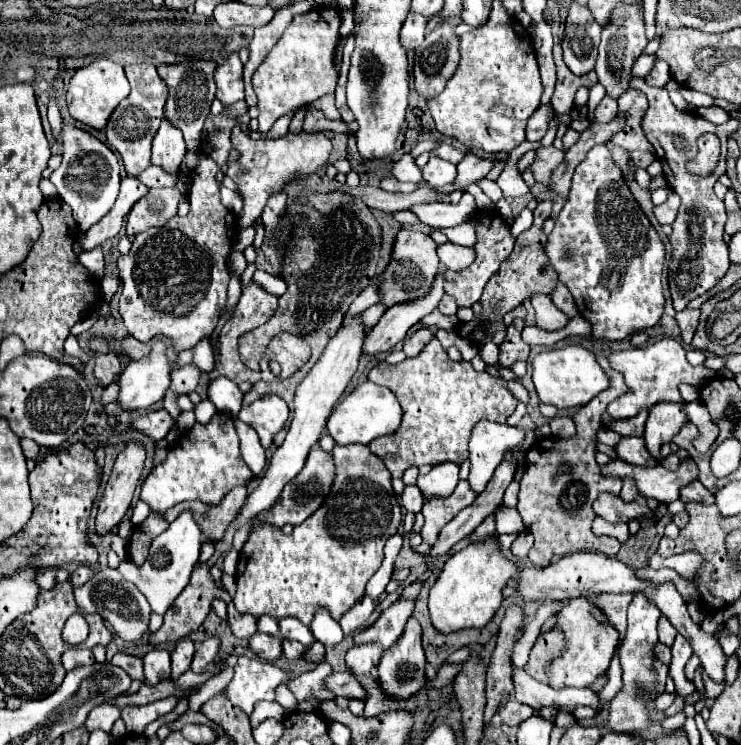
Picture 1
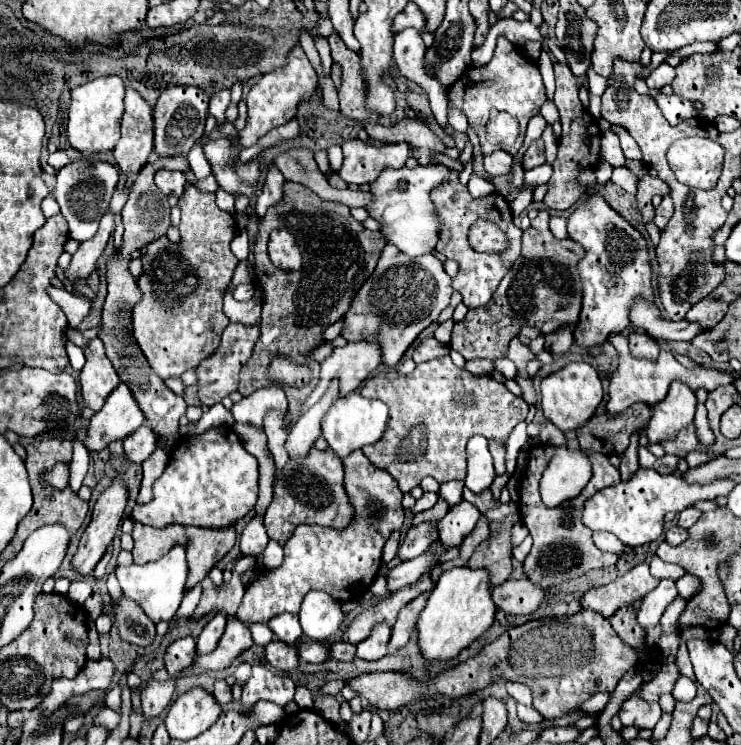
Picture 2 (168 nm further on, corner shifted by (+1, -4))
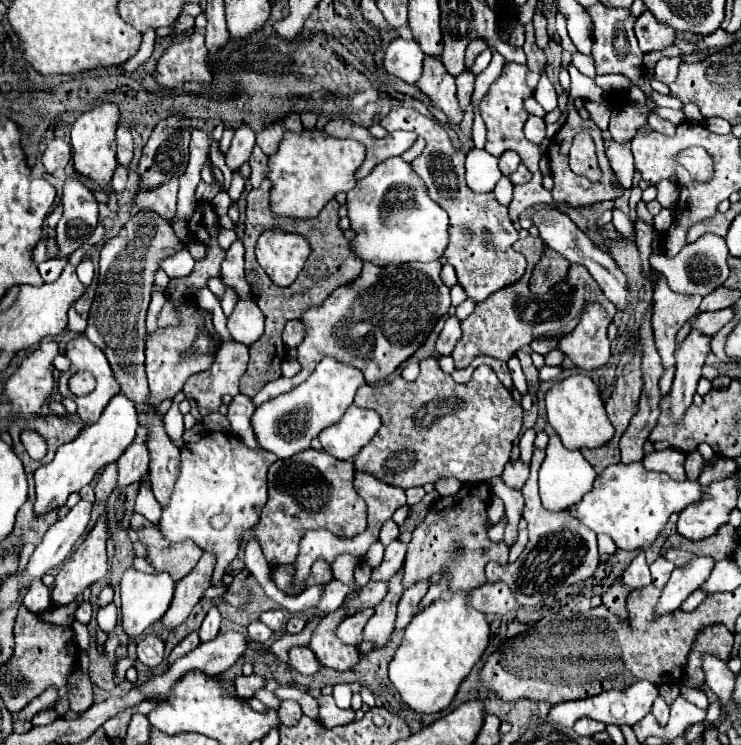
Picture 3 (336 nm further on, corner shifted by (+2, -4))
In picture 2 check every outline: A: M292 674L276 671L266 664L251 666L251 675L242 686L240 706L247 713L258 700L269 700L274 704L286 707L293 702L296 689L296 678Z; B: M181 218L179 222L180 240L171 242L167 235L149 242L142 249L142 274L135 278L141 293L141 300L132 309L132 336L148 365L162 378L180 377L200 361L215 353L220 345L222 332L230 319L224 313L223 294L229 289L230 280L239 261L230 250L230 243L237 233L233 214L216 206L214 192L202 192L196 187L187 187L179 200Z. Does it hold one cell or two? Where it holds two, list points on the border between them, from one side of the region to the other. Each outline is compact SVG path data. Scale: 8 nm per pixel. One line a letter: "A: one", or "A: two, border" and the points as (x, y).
A: one
B: one

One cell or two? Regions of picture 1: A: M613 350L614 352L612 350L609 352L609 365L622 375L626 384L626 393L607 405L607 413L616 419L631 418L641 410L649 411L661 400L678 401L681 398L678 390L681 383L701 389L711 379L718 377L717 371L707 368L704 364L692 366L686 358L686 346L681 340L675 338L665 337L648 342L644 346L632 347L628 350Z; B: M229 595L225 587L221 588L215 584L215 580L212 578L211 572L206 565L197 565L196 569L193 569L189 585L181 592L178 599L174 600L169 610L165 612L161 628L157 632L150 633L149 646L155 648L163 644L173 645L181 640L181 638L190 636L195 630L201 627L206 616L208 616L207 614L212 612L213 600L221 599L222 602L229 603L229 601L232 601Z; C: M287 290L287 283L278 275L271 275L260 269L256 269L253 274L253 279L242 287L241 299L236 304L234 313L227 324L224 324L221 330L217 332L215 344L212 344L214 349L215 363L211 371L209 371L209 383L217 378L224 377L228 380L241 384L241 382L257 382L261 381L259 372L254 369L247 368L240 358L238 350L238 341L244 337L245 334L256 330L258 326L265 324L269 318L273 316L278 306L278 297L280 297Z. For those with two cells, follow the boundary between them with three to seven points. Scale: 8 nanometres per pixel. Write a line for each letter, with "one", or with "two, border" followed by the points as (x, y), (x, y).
A: one
B: one
C: two, border (252, 281), (254, 280), (266, 291), (279, 296)

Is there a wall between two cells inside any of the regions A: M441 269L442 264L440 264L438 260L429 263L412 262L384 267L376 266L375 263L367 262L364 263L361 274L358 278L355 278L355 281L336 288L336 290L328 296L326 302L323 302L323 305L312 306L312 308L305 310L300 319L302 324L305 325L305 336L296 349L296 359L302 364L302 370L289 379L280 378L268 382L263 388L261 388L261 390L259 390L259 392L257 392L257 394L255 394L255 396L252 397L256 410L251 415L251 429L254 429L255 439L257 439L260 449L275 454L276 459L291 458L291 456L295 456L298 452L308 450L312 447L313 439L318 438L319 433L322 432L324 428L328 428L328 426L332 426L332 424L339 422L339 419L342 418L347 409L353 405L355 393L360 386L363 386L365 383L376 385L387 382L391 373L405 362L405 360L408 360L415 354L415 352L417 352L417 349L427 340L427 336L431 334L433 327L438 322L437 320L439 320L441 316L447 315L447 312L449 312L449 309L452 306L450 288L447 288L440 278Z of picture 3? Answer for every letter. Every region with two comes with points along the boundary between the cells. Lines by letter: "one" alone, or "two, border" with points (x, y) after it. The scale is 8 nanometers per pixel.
A: two, border (365, 382), (362, 373), (356, 367), (328, 356), (293, 389), (267, 399), (256, 407)

